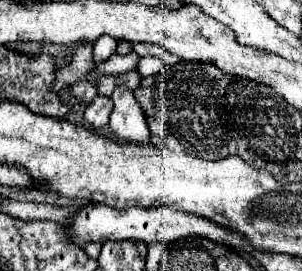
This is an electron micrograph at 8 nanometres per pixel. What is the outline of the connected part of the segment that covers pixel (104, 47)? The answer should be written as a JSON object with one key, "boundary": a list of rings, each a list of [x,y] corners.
{"boundary":[[[100,36],[94,42],[94,62],[100,64],[100,62],[108,60],[116,52],[116,44],[118,44],[118,40],[114,40],[112,36]]]}

